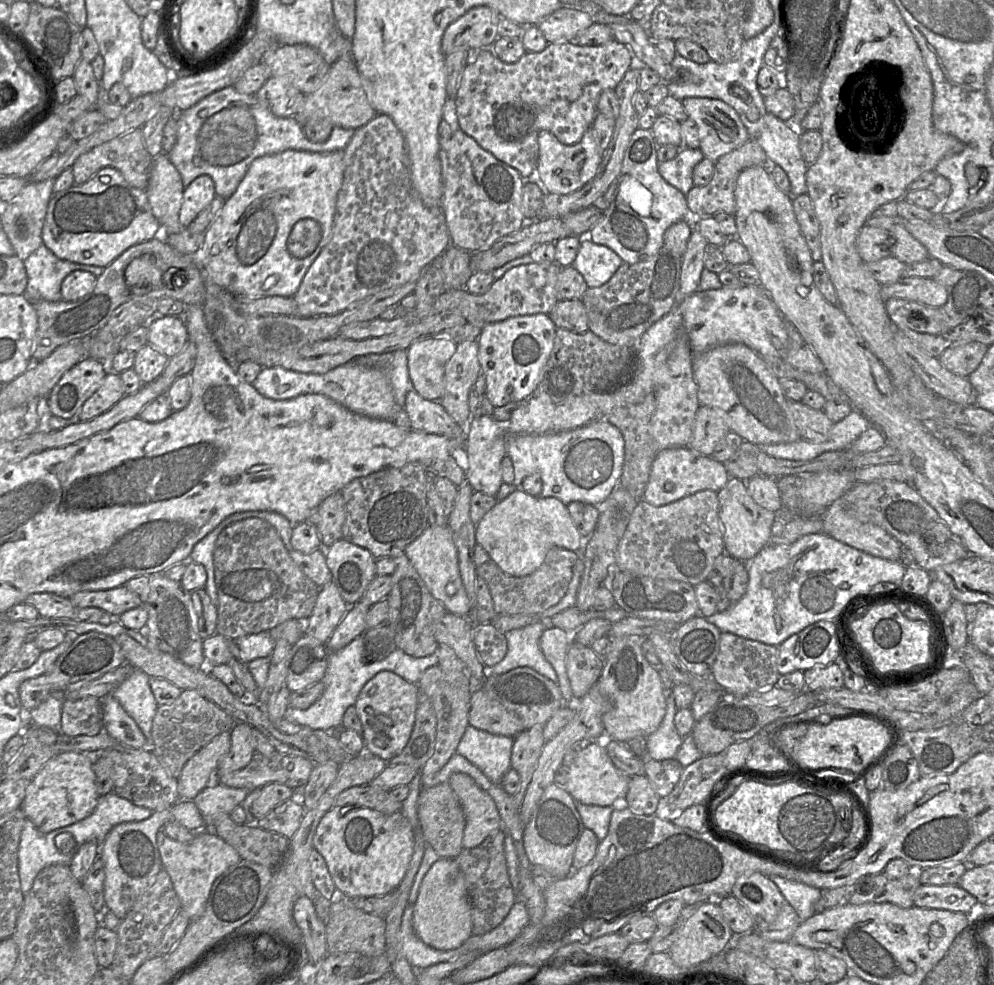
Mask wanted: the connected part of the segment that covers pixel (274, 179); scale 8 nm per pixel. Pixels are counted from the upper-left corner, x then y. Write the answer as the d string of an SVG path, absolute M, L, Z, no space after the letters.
M288 149L277 154L261 156L253 160L235 192L229 198L225 199L221 210L204 232L202 264L210 278L237 297L293 297L298 291L307 270L330 240L336 212L337 196L342 186L343 176L344 150L318 153Z

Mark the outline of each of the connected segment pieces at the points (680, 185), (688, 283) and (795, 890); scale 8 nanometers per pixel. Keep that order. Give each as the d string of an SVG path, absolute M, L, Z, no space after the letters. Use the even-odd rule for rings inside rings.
M681 147L675 158L658 164L658 172L667 183L687 195L694 187L693 170L704 157L699 148Z
M693 229L682 257L680 286L676 294L676 304L699 290L702 270L704 269L705 249L707 240L697 230Z
M769 876L769 878L777 886L786 903L794 909L801 922L814 914L814 904L822 893L820 889L780 876Z

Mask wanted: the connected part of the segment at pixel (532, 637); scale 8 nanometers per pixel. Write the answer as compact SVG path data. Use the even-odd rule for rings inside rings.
M538 621L523 628L506 632L505 634L508 642L507 654L498 664L492 667L487 667L487 675L504 674L518 667L530 667L554 683L559 684L557 673L555 672L553 666L545 658L539 644L543 632L549 626L552 626L549 624L549 621Z

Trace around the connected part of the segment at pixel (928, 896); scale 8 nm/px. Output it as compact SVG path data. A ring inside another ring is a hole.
M920 885L913 895L913 906L969 913L977 899L955 885Z

